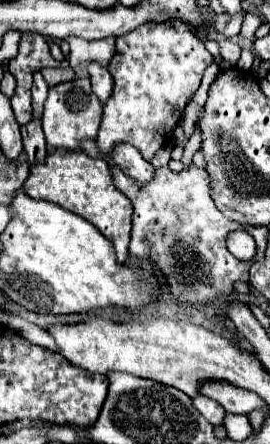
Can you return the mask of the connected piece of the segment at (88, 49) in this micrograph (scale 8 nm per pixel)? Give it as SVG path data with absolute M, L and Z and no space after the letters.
M70 36L66 42L72 48L68 55L71 67L83 61L100 62L102 66L108 66L114 56L114 38L104 38L104 40L96 40L96 42L82 42L82 38Z

